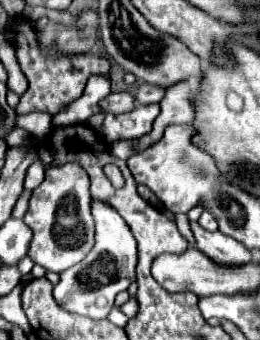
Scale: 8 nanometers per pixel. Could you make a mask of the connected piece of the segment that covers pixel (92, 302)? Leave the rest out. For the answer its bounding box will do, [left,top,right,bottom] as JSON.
[54,200,138,320]

